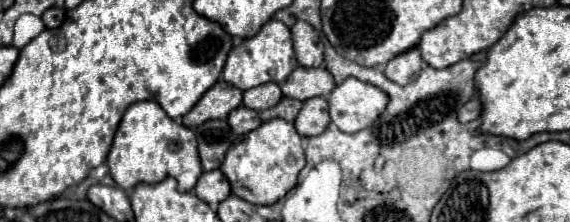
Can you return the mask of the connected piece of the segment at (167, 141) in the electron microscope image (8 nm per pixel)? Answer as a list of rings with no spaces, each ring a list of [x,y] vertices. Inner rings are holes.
[[[153,100],[135,102],[125,110],[107,156],[107,166],[111,178],[123,190],[133,190],[141,182],[157,184],[159,180],[173,176],[179,182],[179,190],[189,192],[195,188],[197,178],[203,172],[193,130],[177,124]]]

